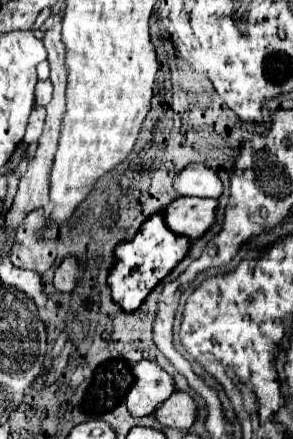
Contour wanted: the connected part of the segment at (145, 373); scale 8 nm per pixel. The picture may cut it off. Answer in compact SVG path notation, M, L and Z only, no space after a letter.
M139 361L133 365L135 383L129 387L125 399L133 417L151 415L173 393L173 379L153 361Z

